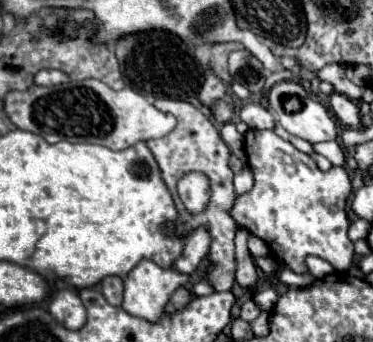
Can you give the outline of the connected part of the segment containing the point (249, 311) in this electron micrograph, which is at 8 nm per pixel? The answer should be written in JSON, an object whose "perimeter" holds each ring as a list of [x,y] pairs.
{"perimeter":[[[252,301],[252,303],[244,303],[244,305],[242,305],[242,311],[240,311],[240,317],[242,317],[244,321],[252,323],[252,321],[260,315],[260,311],[262,311],[262,309],[260,309],[254,301]]]}

